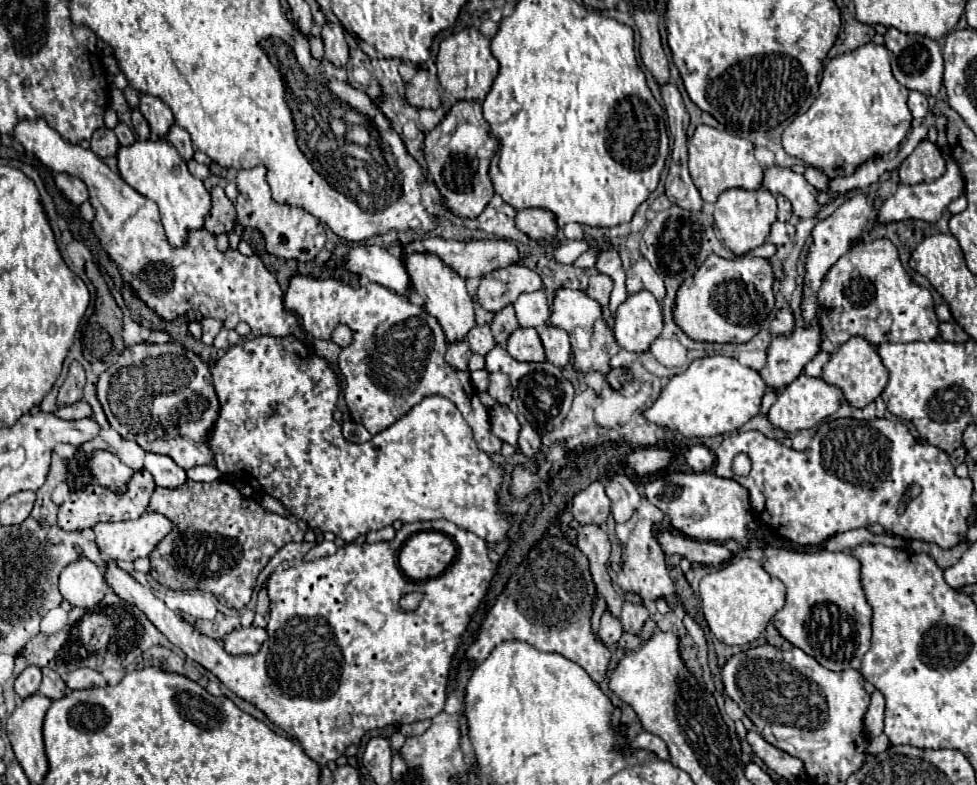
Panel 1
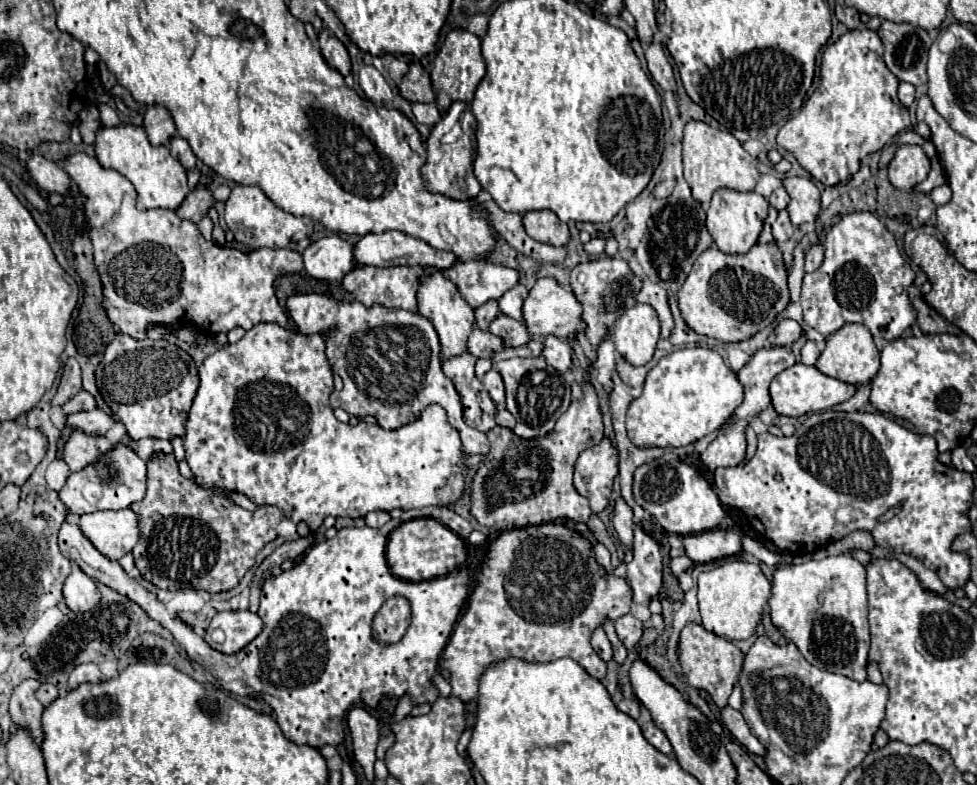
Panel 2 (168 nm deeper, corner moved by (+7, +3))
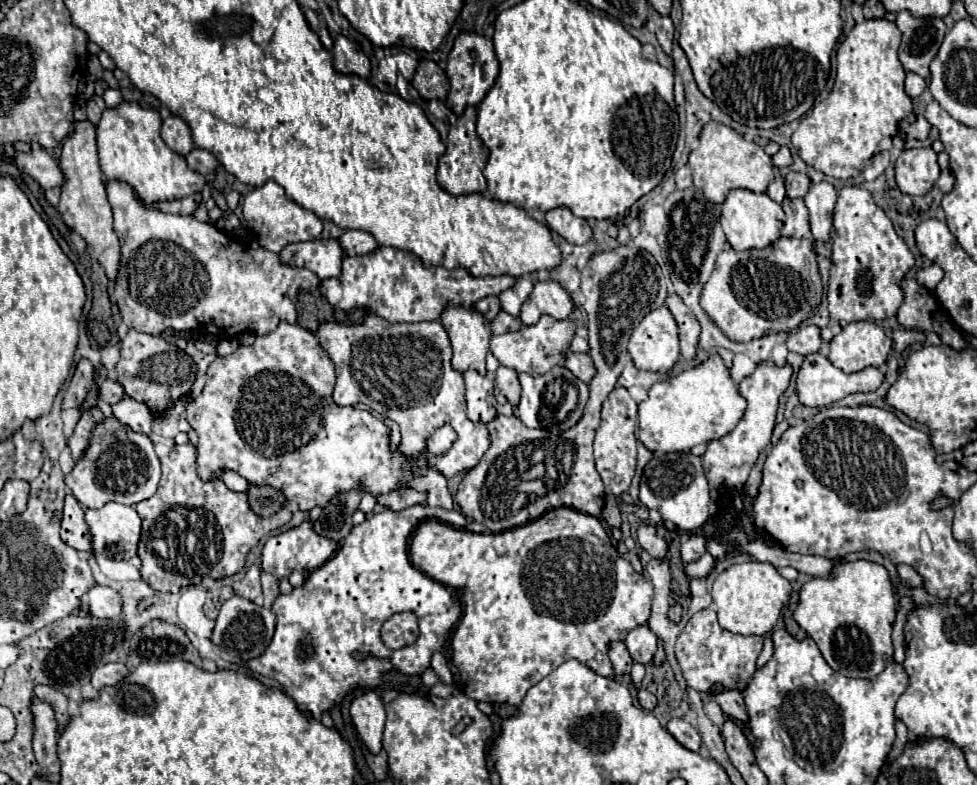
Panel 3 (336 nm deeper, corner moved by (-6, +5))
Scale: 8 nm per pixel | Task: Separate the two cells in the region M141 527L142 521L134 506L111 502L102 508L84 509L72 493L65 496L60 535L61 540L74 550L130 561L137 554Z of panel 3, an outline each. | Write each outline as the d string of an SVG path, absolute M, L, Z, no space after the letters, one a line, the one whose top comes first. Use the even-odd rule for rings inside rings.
M68 492L64 499L60 529L61 540L74 550L93 552L90 533L84 520L84 507Z
M111 502L102 508L84 509L84 520L90 533L92 555L130 561L137 554L142 521L134 506Z

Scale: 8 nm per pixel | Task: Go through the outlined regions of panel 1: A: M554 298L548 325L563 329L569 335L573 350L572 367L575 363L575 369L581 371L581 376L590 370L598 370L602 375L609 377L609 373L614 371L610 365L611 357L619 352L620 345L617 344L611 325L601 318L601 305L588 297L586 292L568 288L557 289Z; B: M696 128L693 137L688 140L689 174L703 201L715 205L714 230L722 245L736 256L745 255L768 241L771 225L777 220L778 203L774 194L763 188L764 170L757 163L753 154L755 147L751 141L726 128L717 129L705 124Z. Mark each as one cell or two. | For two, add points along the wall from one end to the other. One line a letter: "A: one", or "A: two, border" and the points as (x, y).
A: one
B: two, border (762, 188), (727, 188), (716, 199), (714, 204)

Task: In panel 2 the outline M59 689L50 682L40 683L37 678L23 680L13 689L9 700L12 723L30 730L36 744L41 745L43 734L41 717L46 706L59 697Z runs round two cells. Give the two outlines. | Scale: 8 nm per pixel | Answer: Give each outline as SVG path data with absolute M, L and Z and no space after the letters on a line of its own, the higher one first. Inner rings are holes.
M28 678L13 689L9 700L9 717L14 725L30 730L36 744L41 745L41 717L45 707L35 695L39 686L41 683L37 678Z
M50 682L41 683L41 686L36 690L36 698L40 703L43 704L44 707L49 706L53 700L59 697L58 695L59 689L54 684L50 684Z

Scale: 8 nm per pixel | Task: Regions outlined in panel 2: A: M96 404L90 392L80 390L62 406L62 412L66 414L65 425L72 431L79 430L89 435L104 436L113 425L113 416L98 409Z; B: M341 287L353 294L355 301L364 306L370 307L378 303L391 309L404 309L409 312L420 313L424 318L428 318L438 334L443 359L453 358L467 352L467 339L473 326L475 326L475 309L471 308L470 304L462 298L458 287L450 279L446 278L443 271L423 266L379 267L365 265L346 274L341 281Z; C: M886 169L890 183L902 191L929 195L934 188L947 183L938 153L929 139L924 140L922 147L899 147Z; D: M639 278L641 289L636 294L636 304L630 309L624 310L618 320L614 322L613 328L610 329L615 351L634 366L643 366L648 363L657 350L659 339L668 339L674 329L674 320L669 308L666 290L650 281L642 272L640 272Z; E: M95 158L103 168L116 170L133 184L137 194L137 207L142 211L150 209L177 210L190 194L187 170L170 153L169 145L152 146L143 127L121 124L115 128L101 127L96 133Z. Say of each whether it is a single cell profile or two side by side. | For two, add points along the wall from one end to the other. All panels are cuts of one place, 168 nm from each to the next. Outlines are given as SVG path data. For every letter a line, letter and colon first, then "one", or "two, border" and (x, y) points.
A: two, border (97, 407), (91, 410), (75, 411), (66, 415)
B: two, border (437, 271), (424, 272), (418, 278), (415, 293), (417, 312)
C: two, border (920, 147), (928, 157), (930, 168), (927, 175), (912, 189)
D: two, border (636, 303), (644, 302), (653, 309), (658, 319), (661, 337)
E: one

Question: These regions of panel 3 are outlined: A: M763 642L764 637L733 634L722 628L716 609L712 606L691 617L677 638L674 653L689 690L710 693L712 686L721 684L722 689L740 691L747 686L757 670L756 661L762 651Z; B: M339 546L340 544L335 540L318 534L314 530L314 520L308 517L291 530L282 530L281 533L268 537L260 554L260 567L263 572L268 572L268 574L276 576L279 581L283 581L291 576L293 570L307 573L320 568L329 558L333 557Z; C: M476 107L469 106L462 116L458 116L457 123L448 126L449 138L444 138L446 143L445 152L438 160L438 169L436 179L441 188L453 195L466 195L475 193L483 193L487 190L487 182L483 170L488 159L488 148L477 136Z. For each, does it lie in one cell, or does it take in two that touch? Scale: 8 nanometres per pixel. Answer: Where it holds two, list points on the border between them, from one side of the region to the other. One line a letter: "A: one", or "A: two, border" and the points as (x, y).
A: one
B: one
C: one

